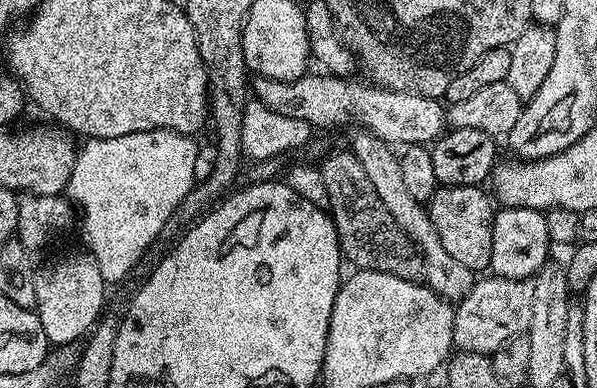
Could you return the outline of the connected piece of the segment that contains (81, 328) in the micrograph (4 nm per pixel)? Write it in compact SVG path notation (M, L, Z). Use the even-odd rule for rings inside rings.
M88 252L62 258L36 272L35 314L53 345L71 345L85 337L103 315L107 285L98 264Z

